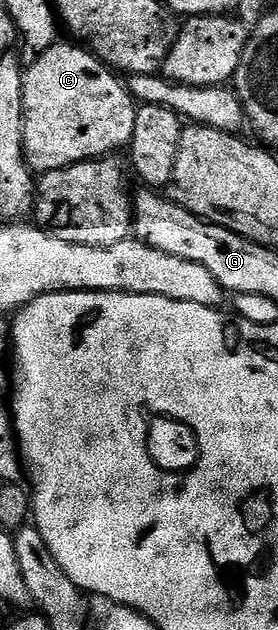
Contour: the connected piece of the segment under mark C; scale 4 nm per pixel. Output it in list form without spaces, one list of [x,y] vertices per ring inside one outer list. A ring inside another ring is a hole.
[[[57,43],[51,45],[42,56],[36,58],[24,69],[24,160],[27,161],[28,168],[36,175],[49,173],[79,161],[94,161],[98,157],[115,154],[117,152],[115,149],[120,149],[123,145],[124,149],[131,142],[134,135],[138,105],[137,102],[133,101],[132,94],[128,92],[125,82],[115,72],[110,71],[108,66],[101,63],[97,57],[93,56],[87,48],[81,47],[76,43],[71,44],[63,45],[63,43]]]

